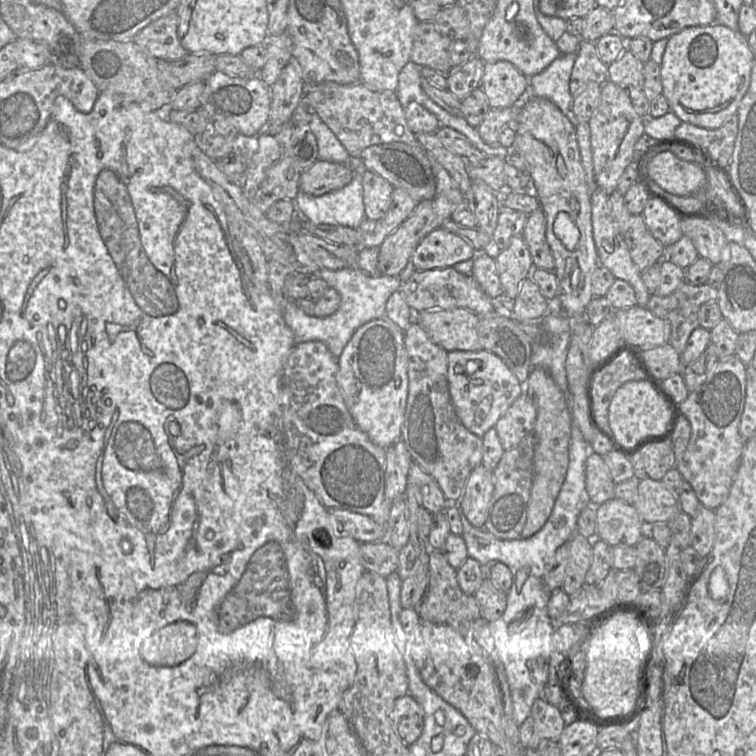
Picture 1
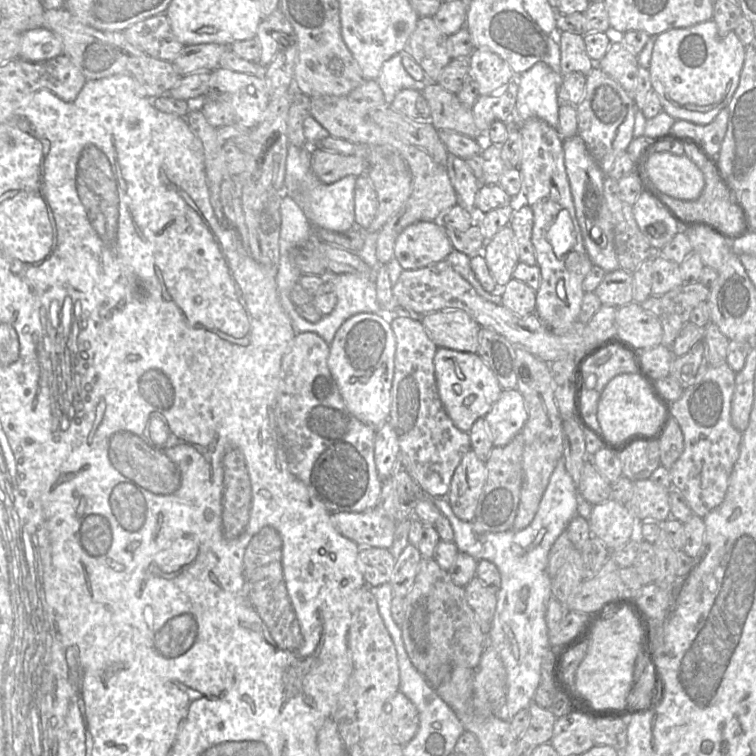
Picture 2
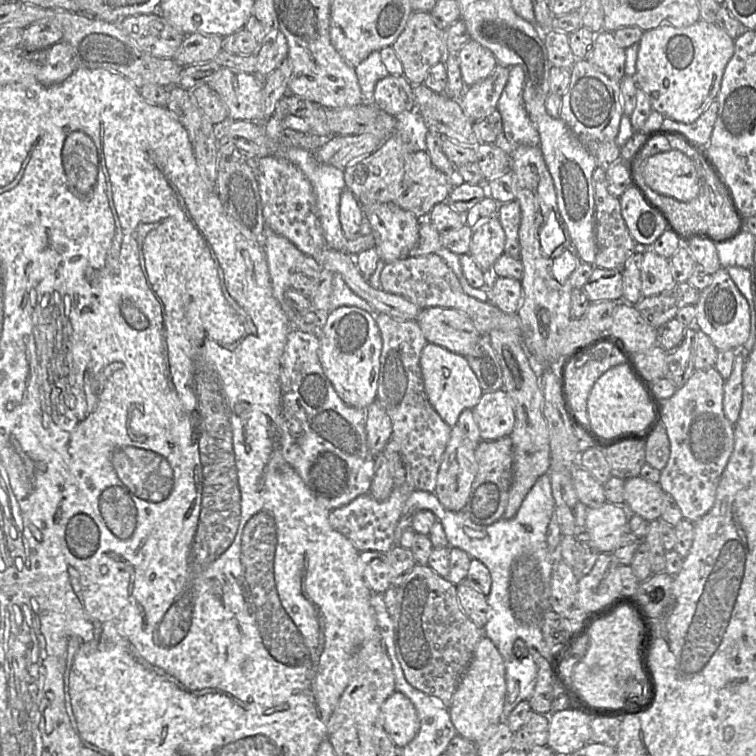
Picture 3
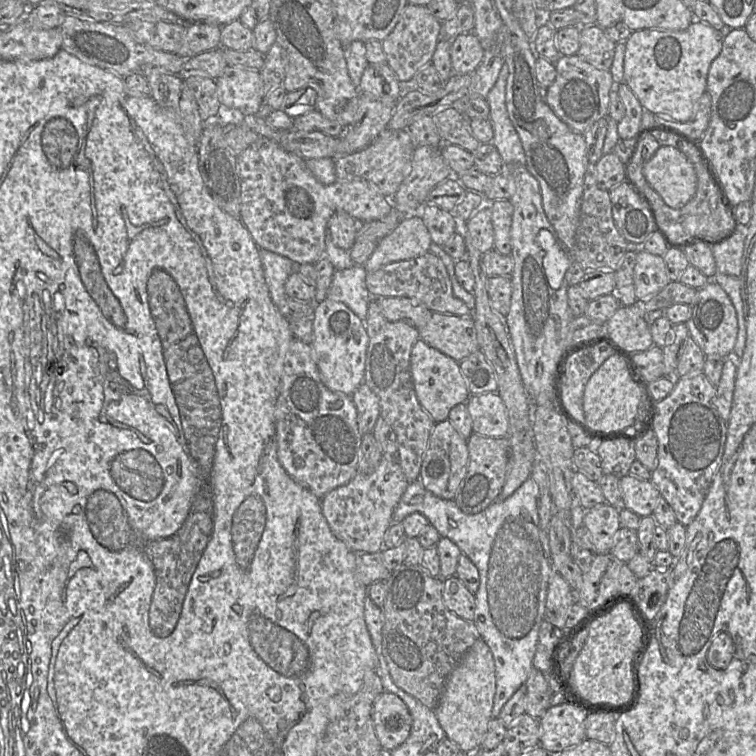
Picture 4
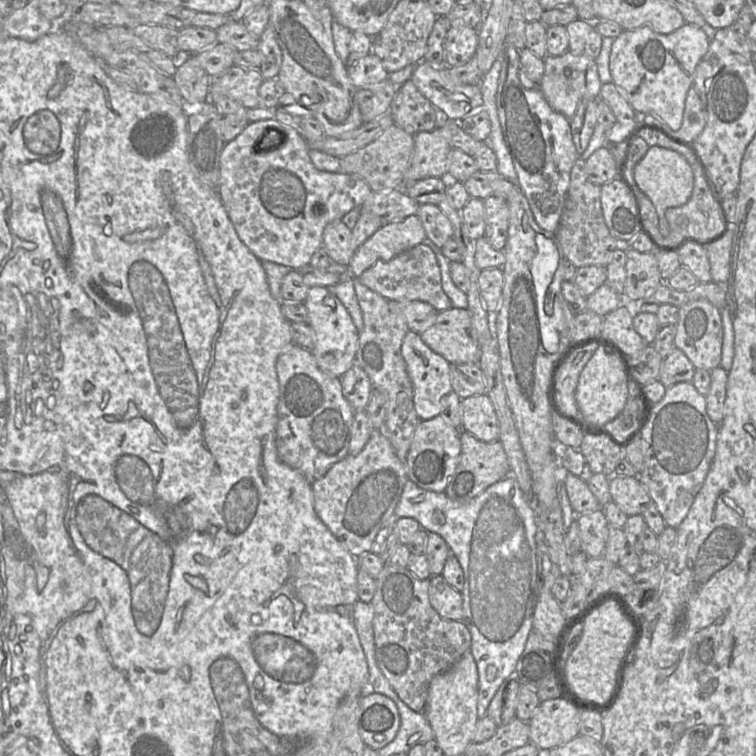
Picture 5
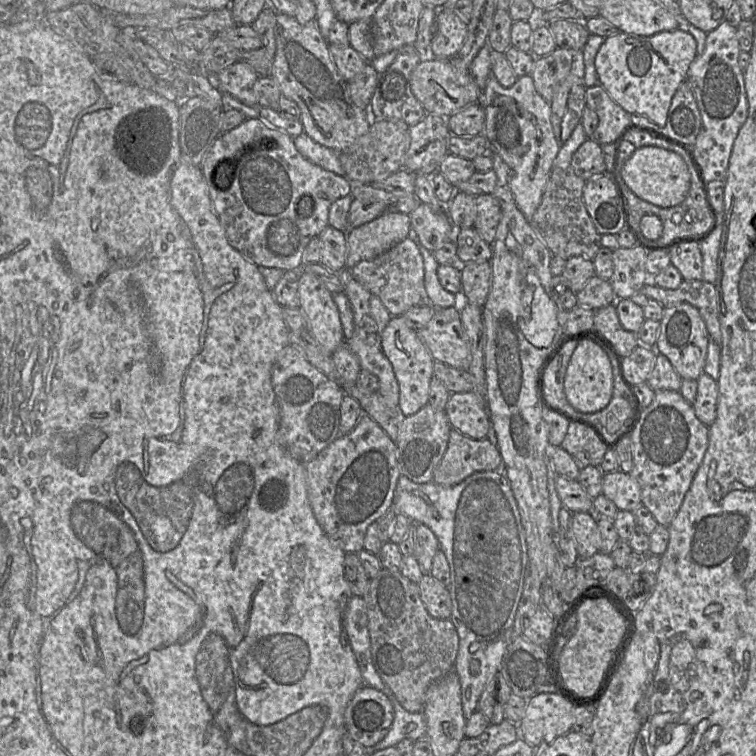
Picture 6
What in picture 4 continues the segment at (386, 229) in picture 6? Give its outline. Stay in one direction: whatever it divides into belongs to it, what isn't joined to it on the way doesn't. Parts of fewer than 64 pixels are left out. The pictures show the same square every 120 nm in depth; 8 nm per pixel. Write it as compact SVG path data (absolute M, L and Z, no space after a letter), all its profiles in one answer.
M420 215L408 216L403 218L392 232L377 243L374 252L364 263L363 267L367 273L370 273L392 262L419 257L430 251L431 243L431 236Z

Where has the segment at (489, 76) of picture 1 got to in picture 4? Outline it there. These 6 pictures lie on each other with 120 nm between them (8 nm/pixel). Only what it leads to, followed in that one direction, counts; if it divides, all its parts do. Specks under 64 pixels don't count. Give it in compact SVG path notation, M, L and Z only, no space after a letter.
M473 32L454 38L450 42L450 56L455 74L471 74L482 61L484 50Z

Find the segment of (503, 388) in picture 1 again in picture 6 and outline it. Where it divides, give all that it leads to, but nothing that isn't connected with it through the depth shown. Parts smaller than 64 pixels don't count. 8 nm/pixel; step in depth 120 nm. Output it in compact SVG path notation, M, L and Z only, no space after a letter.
M392 316L381 336L381 347L390 361L399 385L399 408L404 416L418 412L429 402L431 379L434 377L434 359L420 338L402 316Z

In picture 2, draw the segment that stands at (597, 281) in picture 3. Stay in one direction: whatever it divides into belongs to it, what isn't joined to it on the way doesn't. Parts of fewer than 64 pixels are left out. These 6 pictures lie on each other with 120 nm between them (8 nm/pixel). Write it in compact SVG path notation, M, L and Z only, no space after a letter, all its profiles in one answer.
M618 269L607 272L595 289L602 305L620 307L633 301L633 281L631 273Z

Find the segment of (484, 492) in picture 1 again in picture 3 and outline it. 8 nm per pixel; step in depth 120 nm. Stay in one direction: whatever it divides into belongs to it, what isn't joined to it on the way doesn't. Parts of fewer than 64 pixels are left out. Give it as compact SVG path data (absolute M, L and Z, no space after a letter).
M457 426L452 427L433 492L450 511L461 512L466 505L477 472L475 447Z

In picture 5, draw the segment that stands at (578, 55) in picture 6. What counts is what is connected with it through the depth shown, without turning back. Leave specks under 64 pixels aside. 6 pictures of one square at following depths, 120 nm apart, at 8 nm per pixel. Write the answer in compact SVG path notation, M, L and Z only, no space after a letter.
M567 51L560 56L546 56L543 61L545 69L538 84L539 89L547 103L556 112L569 118L575 113L579 102L599 99L602 83L595 59L577 56Z

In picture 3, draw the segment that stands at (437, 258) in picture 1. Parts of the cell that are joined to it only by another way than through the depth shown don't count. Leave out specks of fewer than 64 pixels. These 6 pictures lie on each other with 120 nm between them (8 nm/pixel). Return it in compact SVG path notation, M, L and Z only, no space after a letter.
M384 203L364 206L364 217L375 236L375 245L380 258L385 262L394 262L409 257L412 248L419 240L419 227L422 219L411 212L401 209L396 203Z

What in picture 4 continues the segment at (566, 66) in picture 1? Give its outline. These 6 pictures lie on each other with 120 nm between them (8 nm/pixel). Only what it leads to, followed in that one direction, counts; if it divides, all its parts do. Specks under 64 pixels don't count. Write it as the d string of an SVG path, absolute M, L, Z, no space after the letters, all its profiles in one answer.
M504 62L495 85L486 97L490 109L489 119L494 130L492 144L500 153L505 166L518 164L525 166L523 146L506 108L505 92L508 73L508 66Z

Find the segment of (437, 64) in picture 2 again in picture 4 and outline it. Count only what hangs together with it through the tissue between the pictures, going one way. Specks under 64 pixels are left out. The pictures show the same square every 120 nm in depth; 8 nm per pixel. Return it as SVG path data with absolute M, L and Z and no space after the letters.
M408 3L392 32L381 41L386 63L400 82L410 82L417 72L432 61L441 38L442 22L436 19L428 7Z

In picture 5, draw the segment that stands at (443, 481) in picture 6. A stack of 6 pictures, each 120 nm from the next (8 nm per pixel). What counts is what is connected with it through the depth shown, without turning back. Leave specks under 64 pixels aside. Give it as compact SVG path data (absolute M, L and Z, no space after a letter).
M460 430L460 441L460 460L444 493L454 501L469 502L489 486L511 475L510 466L500 441L484 442L464 430Z

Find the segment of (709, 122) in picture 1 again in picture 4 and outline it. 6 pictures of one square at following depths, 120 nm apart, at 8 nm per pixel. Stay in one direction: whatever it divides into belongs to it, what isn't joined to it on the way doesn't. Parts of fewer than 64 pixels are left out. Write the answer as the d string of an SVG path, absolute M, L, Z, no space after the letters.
M694 20L683 31L651 28L633 31L625 41L624 78L644 110L686 122L707 91L707 75L722 50L723 32Z

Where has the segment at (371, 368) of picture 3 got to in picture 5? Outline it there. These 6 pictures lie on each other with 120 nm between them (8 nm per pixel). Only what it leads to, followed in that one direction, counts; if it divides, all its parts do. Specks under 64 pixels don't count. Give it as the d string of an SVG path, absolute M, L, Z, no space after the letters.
M320 286L310 287L304 300L304 305L308 314L308 324L314 333L312 353L318 367L329 375L341 378L355 364L359 331L345 306L329 288Z

